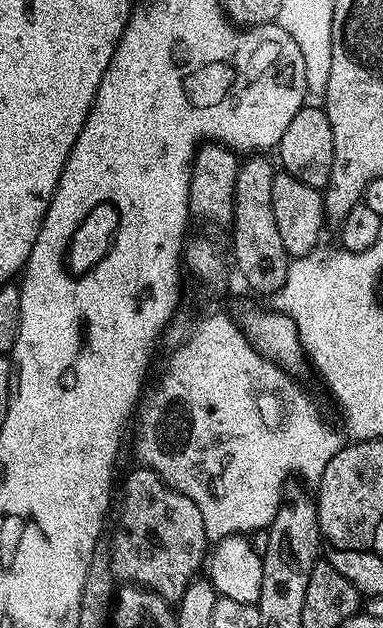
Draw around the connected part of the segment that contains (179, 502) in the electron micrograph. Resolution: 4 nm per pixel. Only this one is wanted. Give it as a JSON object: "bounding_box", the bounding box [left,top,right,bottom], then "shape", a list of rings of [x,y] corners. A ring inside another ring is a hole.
{"bounding_box":[108,467,208,602],"shape":[[[137,467],[127,474],[126,481],[122,484],[122,509],[118,512],[118,529],[114,532],[114,541],[109,541],[108,544],[110,562],[114,566],[122,564],[120,576],[123,581],[150,588],[164,599],[176,602],[199,575],[198,567],[201,564],[203,567],[207,559],[208,541],[204,530],[204,518],[196,507],[196,502],[192,502],[192,498],[168,486],[160,478],[160,474],[156,474],[151,468]]]}

